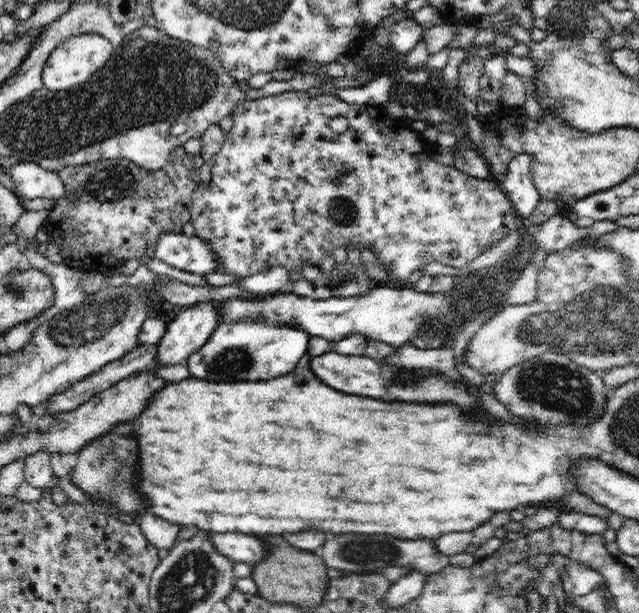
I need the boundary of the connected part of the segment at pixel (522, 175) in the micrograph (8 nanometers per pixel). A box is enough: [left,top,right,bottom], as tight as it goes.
[497,154,540,218]

